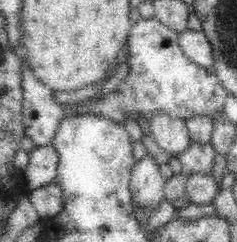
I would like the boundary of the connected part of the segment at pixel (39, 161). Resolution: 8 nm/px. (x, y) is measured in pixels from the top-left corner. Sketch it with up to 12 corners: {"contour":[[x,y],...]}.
{"contour":[[53,146],[29,154],[23,179],[31,190],[57,183]]}

